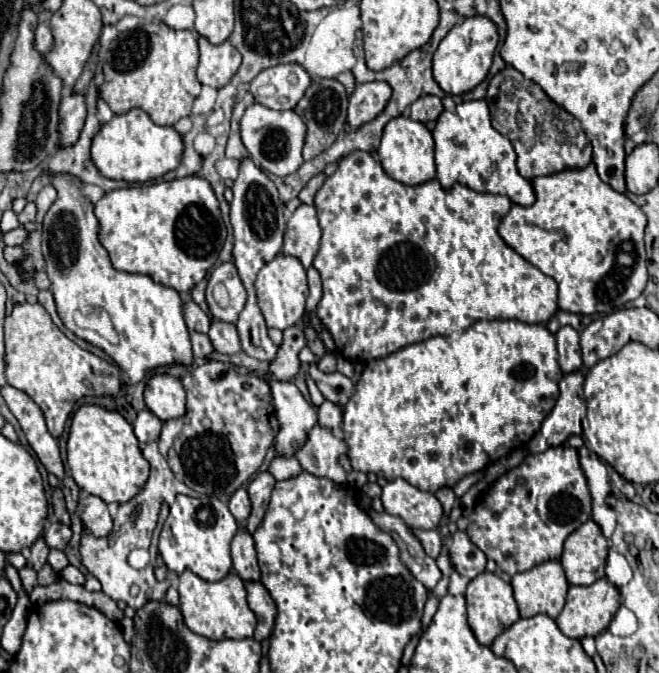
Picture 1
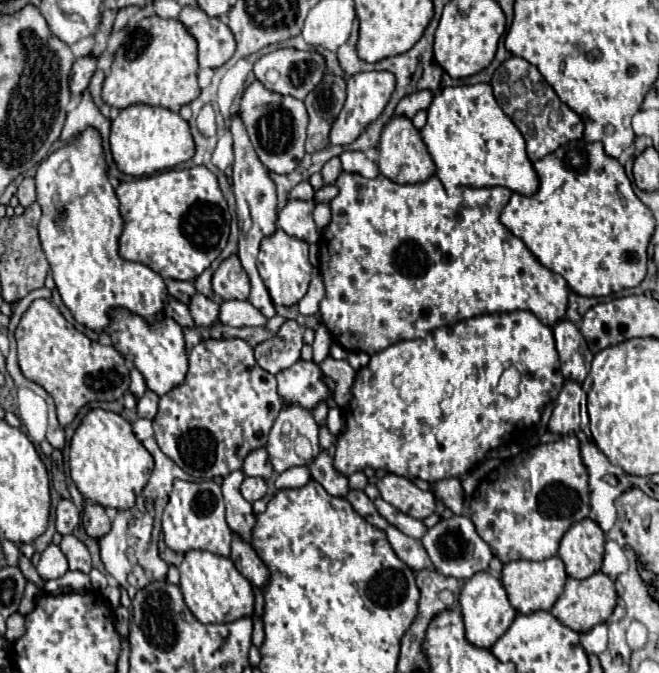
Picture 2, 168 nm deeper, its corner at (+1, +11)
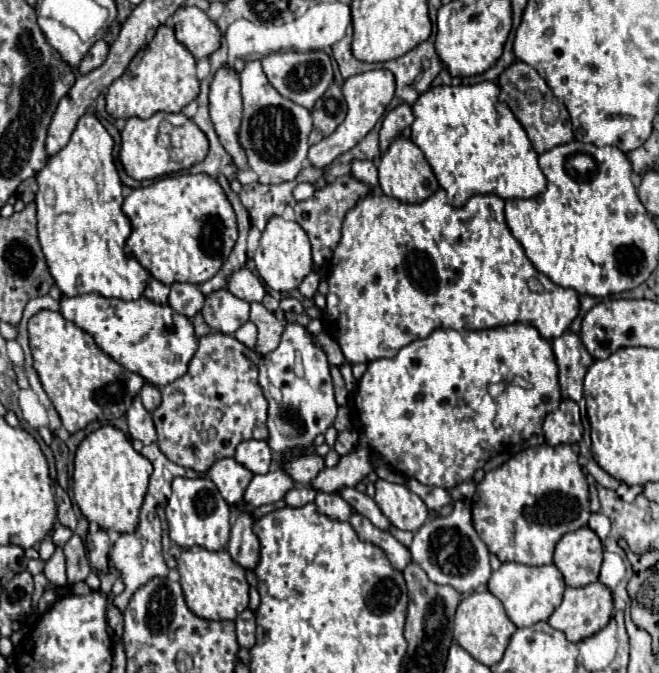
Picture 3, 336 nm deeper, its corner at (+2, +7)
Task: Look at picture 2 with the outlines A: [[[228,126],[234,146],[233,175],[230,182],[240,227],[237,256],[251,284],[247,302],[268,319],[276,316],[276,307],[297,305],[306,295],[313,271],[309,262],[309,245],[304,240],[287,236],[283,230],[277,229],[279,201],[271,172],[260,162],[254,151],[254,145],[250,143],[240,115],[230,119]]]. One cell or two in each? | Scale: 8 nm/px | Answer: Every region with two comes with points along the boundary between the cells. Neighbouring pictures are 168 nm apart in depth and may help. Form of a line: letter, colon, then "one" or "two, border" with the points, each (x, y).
A: two, border (277, 229), (260, 242), (256, 256), (256, 269), (275, 307)

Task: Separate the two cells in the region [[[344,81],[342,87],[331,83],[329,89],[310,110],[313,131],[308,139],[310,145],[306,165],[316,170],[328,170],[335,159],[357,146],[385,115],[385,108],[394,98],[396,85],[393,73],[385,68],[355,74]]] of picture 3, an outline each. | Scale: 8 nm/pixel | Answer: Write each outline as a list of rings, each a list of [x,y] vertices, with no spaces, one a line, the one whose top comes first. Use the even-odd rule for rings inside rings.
[[[385,68],[371,69],[371,71],[355,74],[344,81],[342,94],[348,106],[344,122],[336,128],[333,135],[325,137],[316,144],[309,145],[306,165],[316,168],[316,170],[328,170],[335,159],[349,153],[354,146],[357,146],[385,115],[385,108],[394,98],[396,85],[393,73]]]
[[[331,83],[329,89],[310,110],[313,119],[313,131],[308,139],[310,145],[333,135],[336,128],[344,122],[347,111],[348,106],[344,101],[342,87]]]

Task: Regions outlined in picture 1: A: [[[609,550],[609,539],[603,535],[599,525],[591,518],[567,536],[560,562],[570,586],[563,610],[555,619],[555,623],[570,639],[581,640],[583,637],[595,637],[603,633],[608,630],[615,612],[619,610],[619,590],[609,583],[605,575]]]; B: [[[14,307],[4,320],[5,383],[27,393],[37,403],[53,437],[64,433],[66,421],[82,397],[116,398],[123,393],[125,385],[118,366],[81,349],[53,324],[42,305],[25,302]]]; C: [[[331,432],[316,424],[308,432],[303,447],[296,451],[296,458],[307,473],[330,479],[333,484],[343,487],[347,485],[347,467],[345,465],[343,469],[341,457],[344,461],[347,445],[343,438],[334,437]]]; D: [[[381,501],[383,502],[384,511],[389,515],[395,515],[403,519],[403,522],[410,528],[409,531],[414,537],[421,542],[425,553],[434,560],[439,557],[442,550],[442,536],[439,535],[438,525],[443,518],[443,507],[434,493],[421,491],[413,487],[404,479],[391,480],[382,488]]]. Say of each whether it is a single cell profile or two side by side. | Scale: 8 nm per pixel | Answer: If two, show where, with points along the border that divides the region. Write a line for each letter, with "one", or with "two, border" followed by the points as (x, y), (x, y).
A: two, border (605, 578), (601, 577), (590, 584), (570, 585)
B: one
C: one
D: two, border (410, 528), (424, 529), (437, 530)

